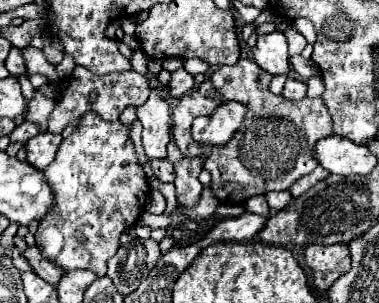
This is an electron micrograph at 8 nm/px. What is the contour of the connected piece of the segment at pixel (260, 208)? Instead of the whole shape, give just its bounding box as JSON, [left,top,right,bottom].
[246,195,270,217]

